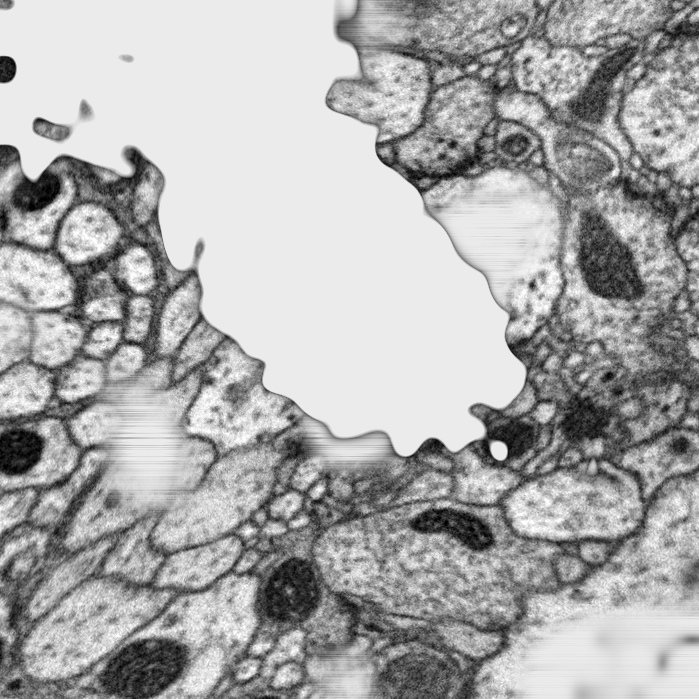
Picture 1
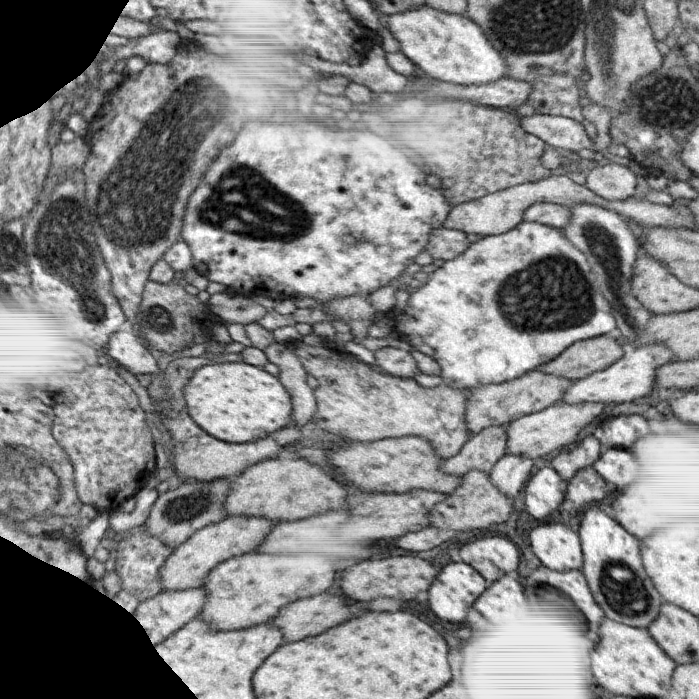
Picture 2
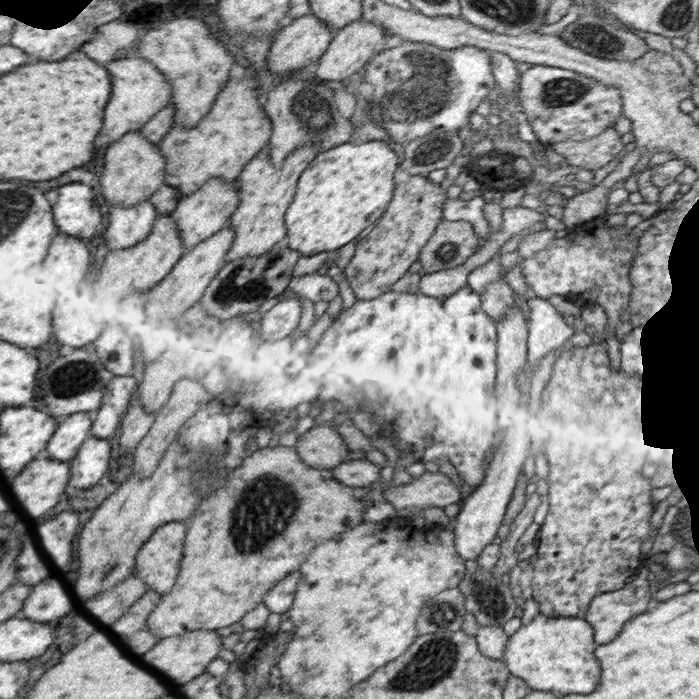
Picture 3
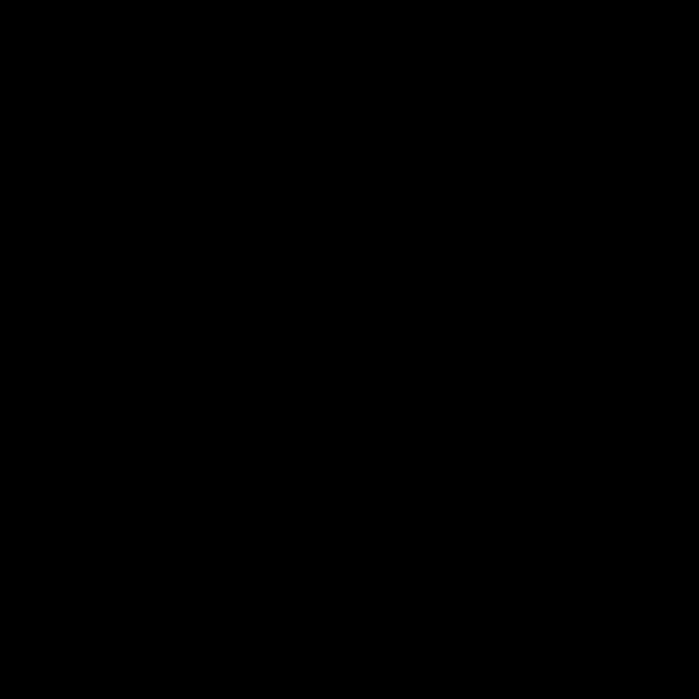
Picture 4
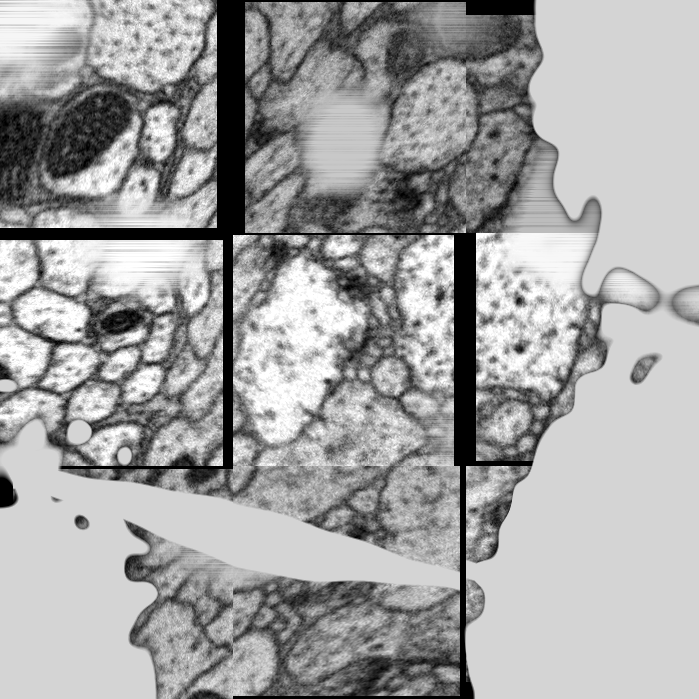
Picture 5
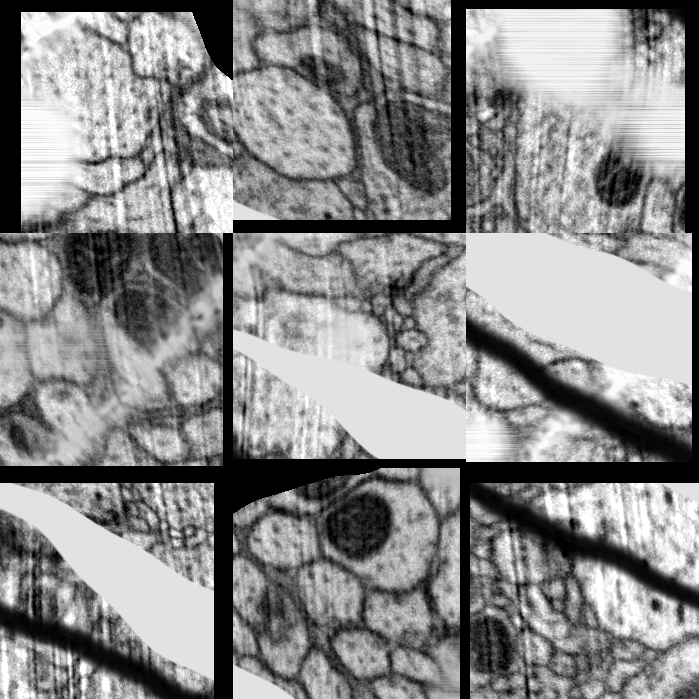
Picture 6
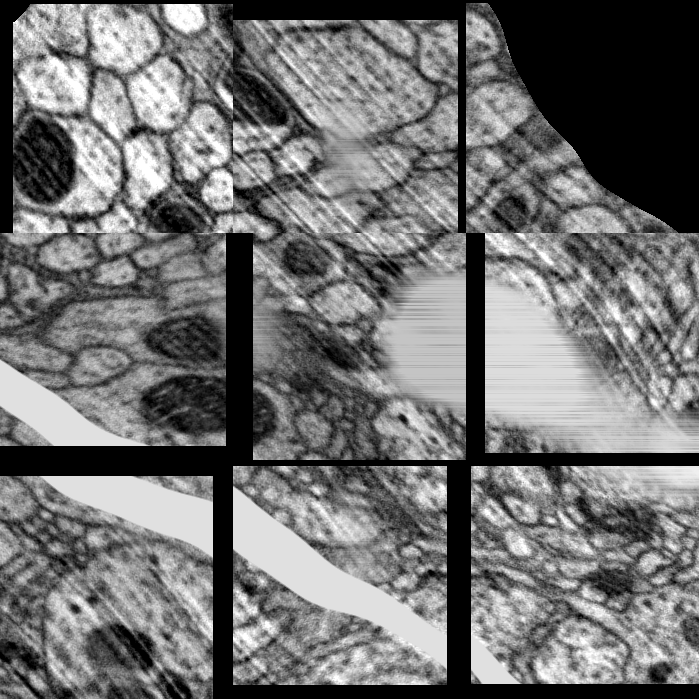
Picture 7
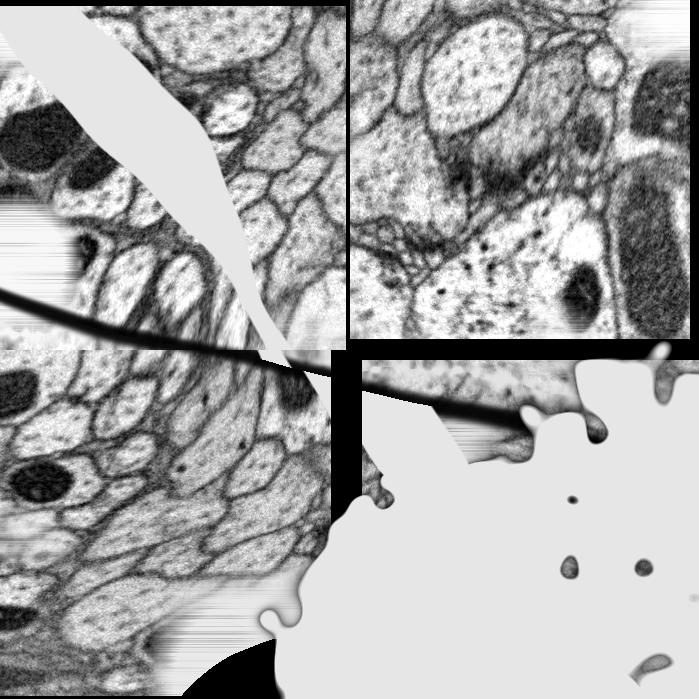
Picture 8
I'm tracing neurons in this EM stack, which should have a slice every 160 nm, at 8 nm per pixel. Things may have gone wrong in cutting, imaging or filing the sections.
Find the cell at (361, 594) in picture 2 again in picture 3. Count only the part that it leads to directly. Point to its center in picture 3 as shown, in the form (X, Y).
(143, 92)

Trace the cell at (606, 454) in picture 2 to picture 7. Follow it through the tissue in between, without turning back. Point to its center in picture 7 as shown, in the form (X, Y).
(114, 244)

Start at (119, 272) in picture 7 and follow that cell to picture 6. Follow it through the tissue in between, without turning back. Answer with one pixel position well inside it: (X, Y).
(401, 696)

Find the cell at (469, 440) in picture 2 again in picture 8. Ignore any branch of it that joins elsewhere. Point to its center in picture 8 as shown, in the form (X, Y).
(288, 188)

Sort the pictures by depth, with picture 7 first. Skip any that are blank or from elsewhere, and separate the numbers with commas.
7, 3, 5, 6, 1, 8, 2

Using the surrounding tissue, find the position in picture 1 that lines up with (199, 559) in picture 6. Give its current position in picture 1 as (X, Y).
(567, 8)

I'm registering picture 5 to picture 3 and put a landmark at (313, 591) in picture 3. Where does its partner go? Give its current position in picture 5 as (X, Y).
(398, 499)

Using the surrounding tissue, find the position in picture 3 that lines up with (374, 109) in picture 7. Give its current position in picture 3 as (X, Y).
(67, 121)

